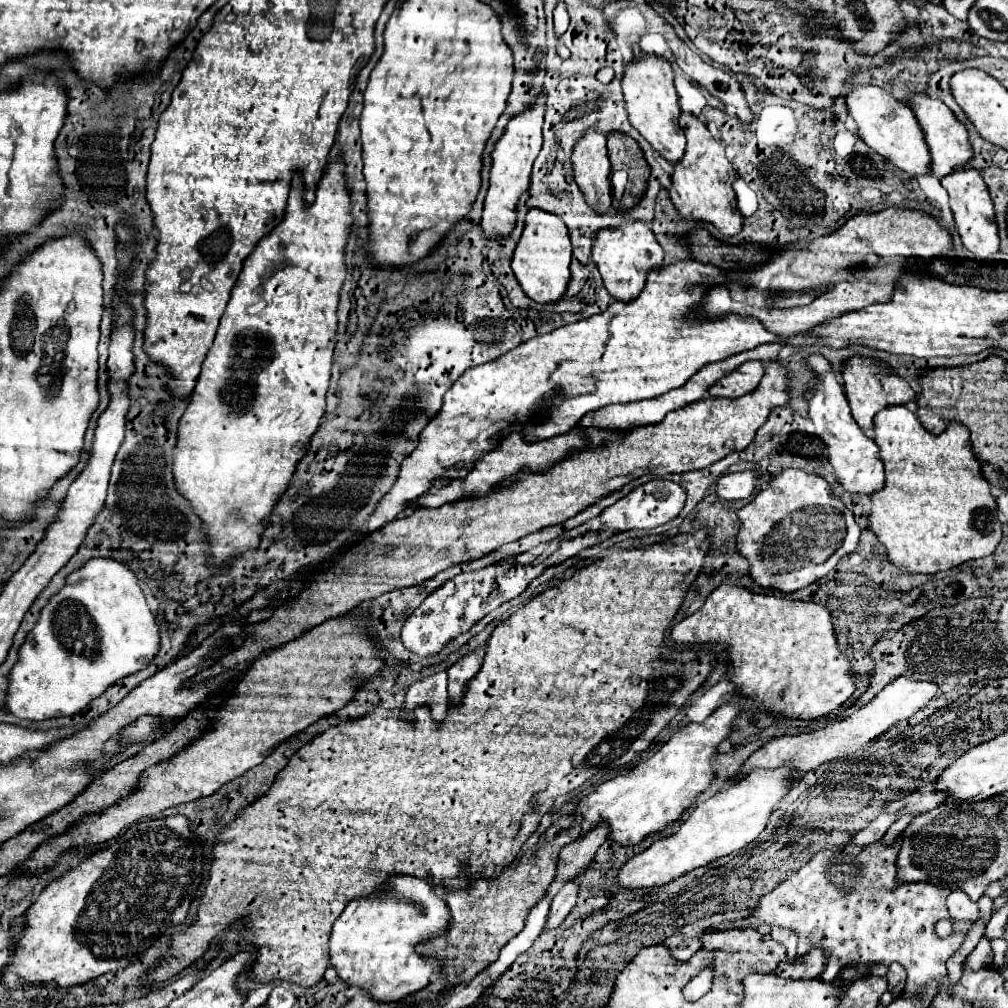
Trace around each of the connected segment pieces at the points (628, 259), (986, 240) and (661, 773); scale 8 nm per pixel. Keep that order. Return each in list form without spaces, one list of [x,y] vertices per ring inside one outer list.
[[[647,222],[627,224],[617,230],[603,230],[595,238],[595,248],[593,248],[593,260],[597,262],[607,292],[621,302],[631,302],[635,300],[635,296],[641,294],[647,274],[663,266],[663,256],[665,256],[663,248],[655,240],[655,234],[649,230]]]
[[[963,168],[955,170],[953,174],[941,178],[943,188],[949,192],[949,208],[955,216],[955,228],[961,236],[963,246],[975,254],[977,260],[991,260],[995,252],[999,252],[999,230],[993,210],[993,200],[989,196],[987,184],[983,182],[979,170],[975,168]]]
[[[735,704],[721,706],[703,724],[691,722],[681,728],[647,762],[641,762],[627,774],[615,776],[597,786],[597,790],[585,796],[575,808],[575,814],[583,818],[583,834],[599,824],[607,824],[611,840],[615,840],[619,846],[635,846],[647,836],[663,832],[667,826],[677,822],[715,778],[711,770],[715,748],[731,734],[731,724],[737,714],[739,708]]]

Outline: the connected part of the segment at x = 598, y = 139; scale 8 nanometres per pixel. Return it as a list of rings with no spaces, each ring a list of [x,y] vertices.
[[[595,128],[575,146],[573,172],[587,204],[597,214],[605,214],[611,206],[611,164],[607,156],[607,138],[595,132]]]

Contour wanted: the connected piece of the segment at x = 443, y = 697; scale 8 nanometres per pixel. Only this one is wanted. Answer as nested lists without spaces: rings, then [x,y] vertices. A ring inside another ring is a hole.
[[[437,672],[417,684],[413,684],[407,690],[405,698],[405,714],[407,720],[415,720],[411,714],[419,706],[427,706],[431,710],[431,718],[435,722],[443,722],[447,708],[449,708],[449,696],[447,696],[447,672]]]

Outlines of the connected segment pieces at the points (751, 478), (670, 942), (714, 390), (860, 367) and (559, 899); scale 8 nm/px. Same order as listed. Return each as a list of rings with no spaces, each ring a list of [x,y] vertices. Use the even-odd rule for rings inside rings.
[[[735,472],[719,478],[715,484],[715,496],[721,500],[741,500],[753,494],[753,488],[759,480],[759,472]]]
[[[735,910],[735,912],[725,912],[725,914],[715,914],[703,920],[697,920],[689,926],[683,926],[681,930],[677,930],[671,938],[667,938],[665,942],[661,942],[665,948],[669,948],[671,956],[675,956],[675,960],[679,962],[687,962],[699,948],[701,948],[701,940],[699,936],[709,932],[711,928],[715,930],[721,922],[725,920],[739,920],[739,918],[749,918],[751,910]]]
[[[759,360],[743,362],[739,368],[717,380],[709,388],[709,394],[715,398],[741,398],[753,392],[759,386],[761,378],[763,378],[763,364]]]
[[[859,356],[851,358],[843,368],[843,380],[845,380],[851,414],[863,432],[869,432],[873,428],[873,418],[879,410],[897,404],[909,404],[911,400],[917,398],[917,394],[909,388],[909,384],[903,378],[895,376],[885,364],[871,358],[859,358]]]
[[[571,880],[567,882],[561,892],[551,900],[551,908],[549,908],[549,916],[545,922],[545,928],[557,928],[567,914],[571,912],[571,908],[575,906],[577,900],[577,888],[579,888],[579,880]]]

